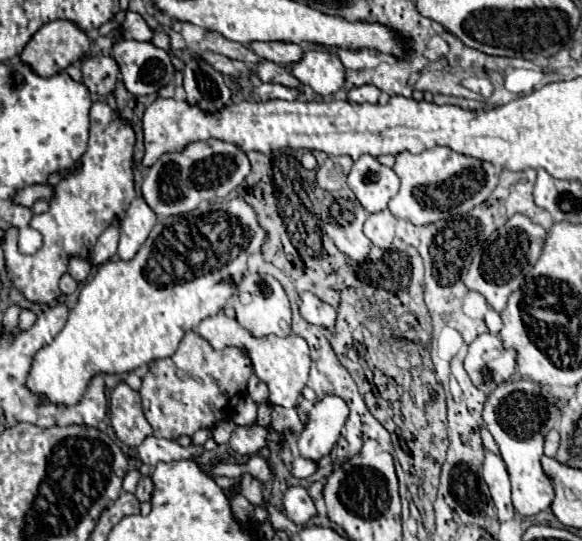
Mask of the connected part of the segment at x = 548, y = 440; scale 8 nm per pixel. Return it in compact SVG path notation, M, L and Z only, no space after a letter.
M551 429L545 438L544 454L548 457L555 457L560 444L559 433Z

